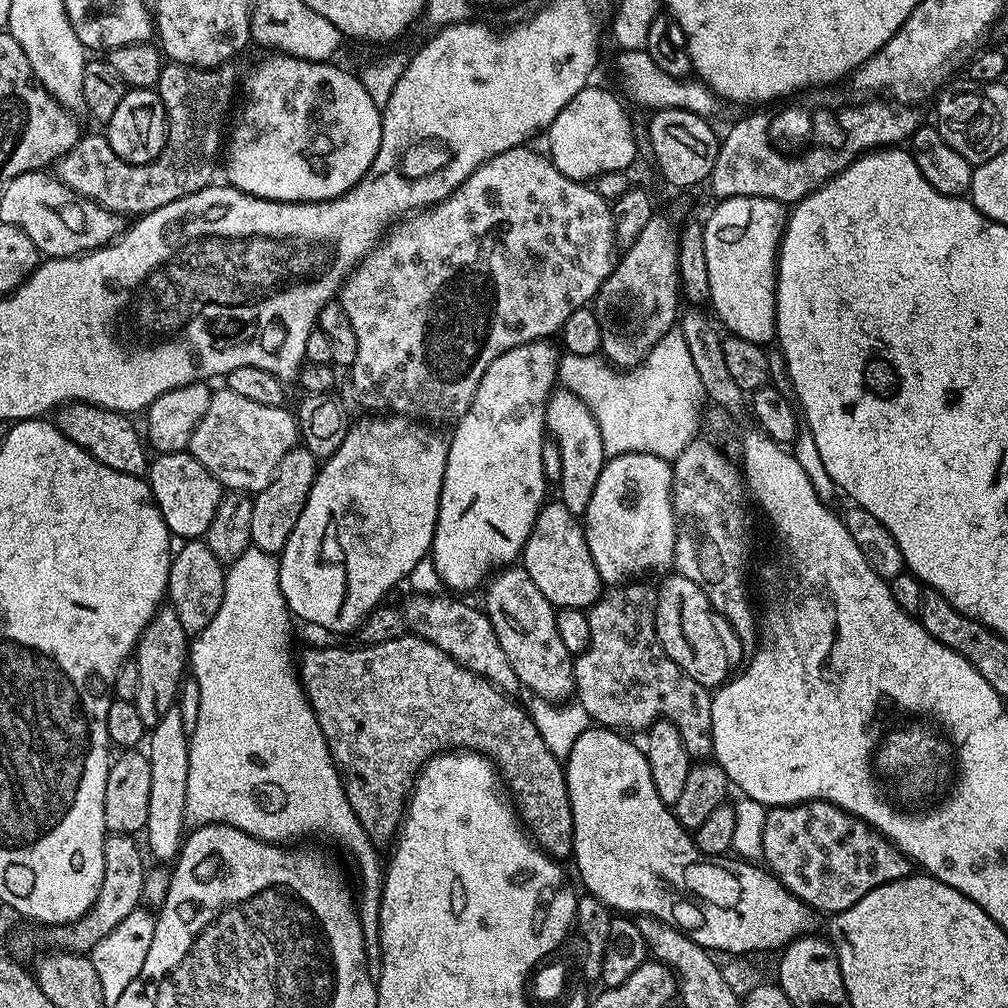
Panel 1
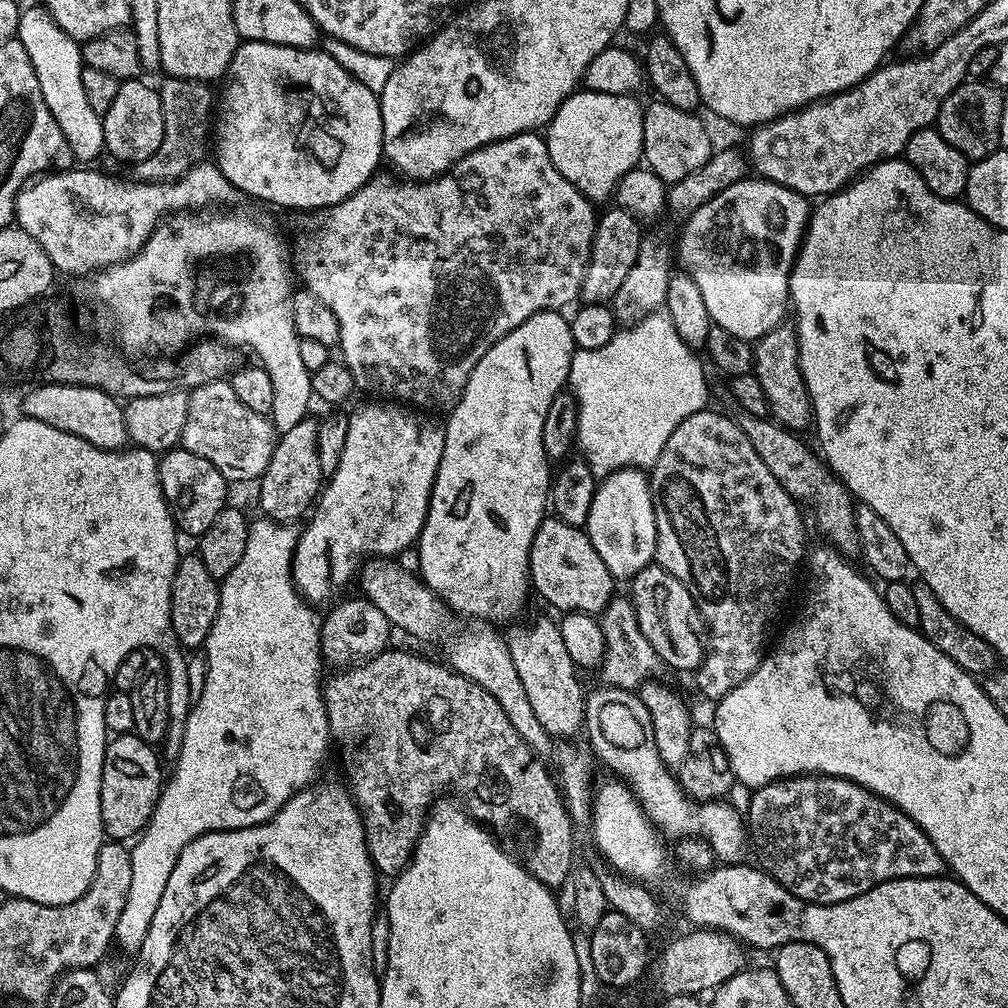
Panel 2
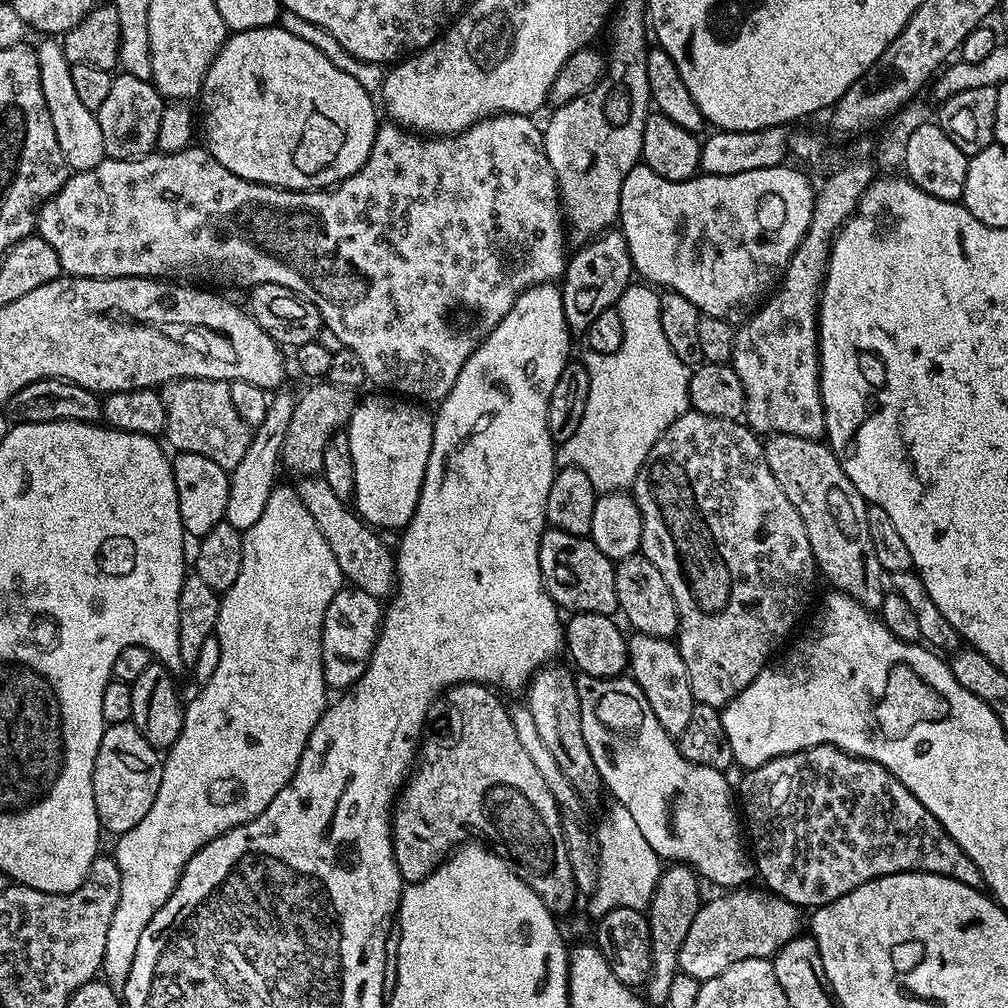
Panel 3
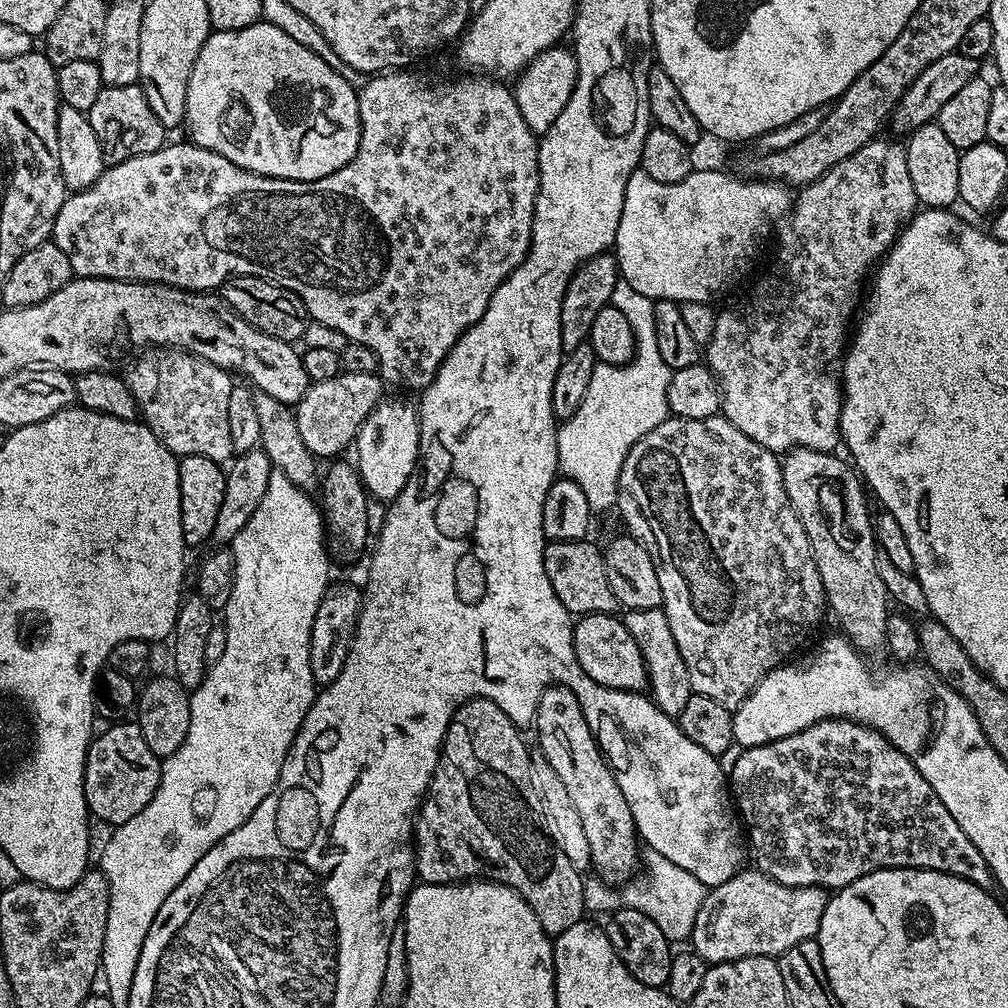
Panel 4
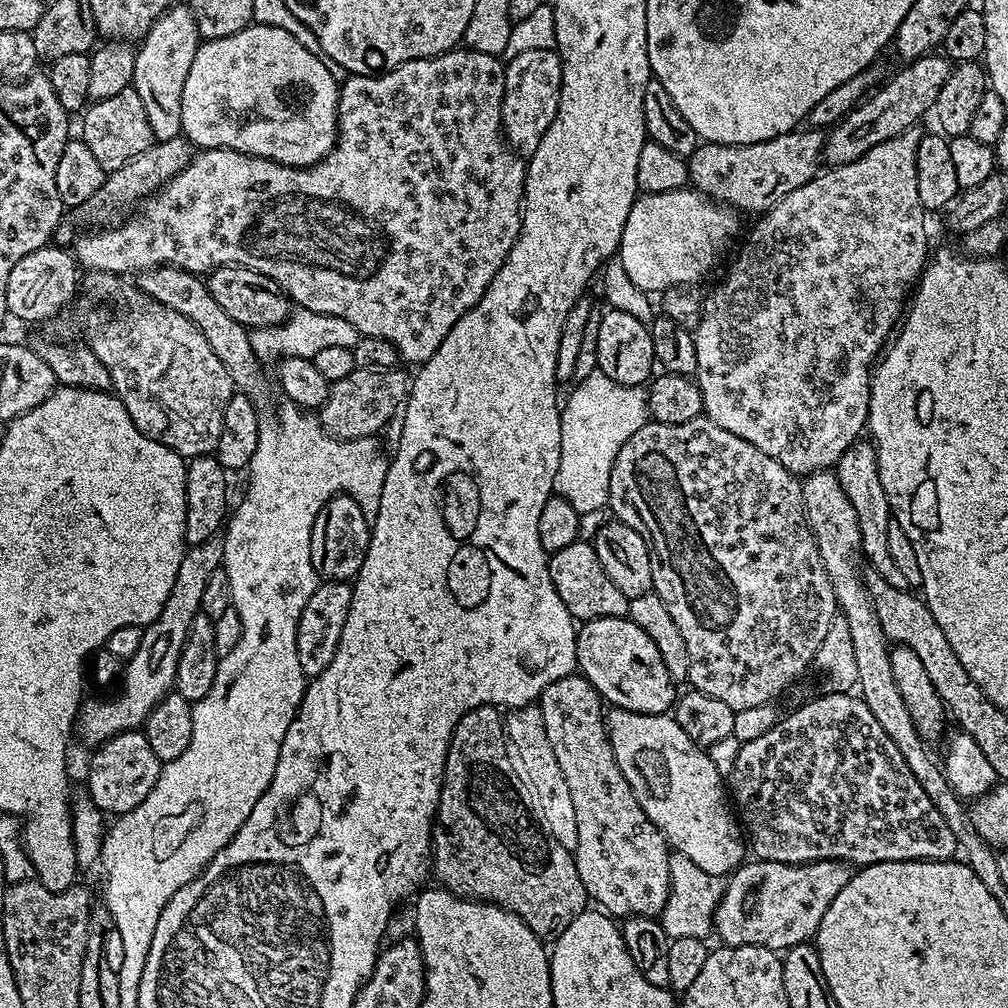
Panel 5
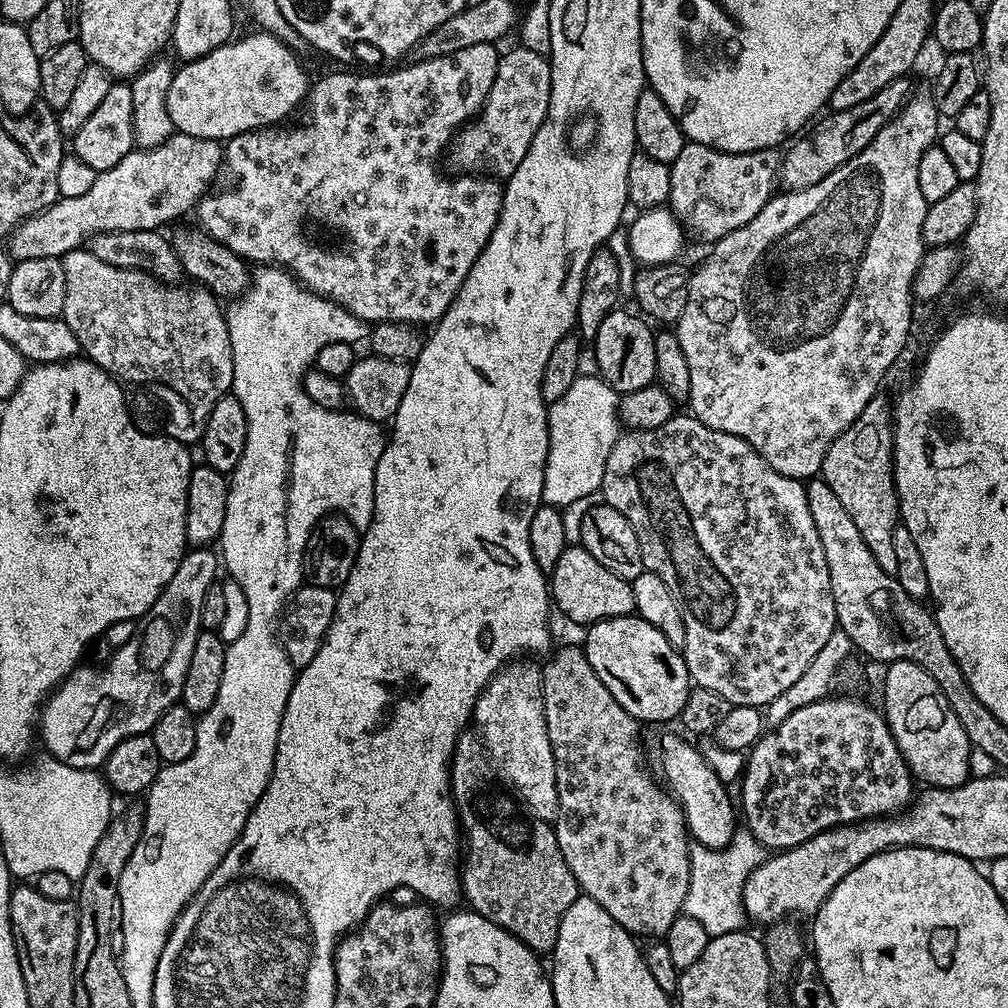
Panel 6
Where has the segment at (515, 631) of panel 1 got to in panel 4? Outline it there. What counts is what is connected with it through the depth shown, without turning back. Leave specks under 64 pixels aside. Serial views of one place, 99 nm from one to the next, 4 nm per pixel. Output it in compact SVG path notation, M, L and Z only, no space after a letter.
M548 688L536 702L535 728L536 736L540 739L539 755L554 766L558 778L562 778L566 791L570 793L574 810L578 810L578 818L590 841L592 868L609 885L624 884L637 873L642 860L636 823L630 814L630 806L626 806L626 798L622 798L622 790L618 790L618 782L607 760L596 745L590 726L586 726L578 698L574 698L568 688Z

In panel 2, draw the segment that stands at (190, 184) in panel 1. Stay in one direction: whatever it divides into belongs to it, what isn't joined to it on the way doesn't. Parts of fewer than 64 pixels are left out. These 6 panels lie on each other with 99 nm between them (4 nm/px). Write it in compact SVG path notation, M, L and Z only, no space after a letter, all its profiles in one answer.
M165 75L164 85L159 85L160 100L164 103L164 137L158 146L158 150L150 159L139 161L139 179L144 182L167 182L176 180L182 174L186 174L196 164L205 159L210 152L210 133L214 128L214 92L203 80L187 80L186 78L174 78Z

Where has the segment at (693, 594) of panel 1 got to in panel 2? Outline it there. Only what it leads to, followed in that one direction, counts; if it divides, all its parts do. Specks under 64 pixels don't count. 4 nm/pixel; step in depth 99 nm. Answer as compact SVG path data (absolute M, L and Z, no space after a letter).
M655 562L638 570L636 576L631 578L630 585L630 599L638 614L638 626L642 626L642 634L646 634L646 642L654 646L667 667L669 664L680 672L695 673L704 661L706 629L690 590L686 590L686 586L682 586L682 582L674 578L674 574L670 574L661 564Z

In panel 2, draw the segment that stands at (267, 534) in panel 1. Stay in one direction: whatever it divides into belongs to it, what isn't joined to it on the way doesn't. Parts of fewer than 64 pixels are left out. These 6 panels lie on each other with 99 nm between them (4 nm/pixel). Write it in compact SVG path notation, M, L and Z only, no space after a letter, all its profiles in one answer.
M302 418L279 433L270 462L258 481L261 513L277 524L296 522L292 520L303 517L315 505L325 480L322 466L318 466L318 423Z

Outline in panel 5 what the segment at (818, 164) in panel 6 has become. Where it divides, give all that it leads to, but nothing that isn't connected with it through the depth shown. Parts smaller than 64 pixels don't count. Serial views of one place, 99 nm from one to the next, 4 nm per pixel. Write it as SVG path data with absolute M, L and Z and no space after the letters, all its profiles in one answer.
M943 54L918 56L903 67L901 72L894 73L889 80L887 77L878 90L847 112L840 123L832 125L824 138L823 159L829 165L849 164L862 158L866 150L902 134L908 128L917 127L921 123L919 120L935 109L938 90L946 86L946 78L952 73L953 65L948 57Z

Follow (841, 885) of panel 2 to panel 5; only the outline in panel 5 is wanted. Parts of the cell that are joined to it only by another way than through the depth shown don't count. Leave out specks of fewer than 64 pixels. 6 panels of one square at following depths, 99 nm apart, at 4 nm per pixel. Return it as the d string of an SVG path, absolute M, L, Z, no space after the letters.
M842 693L817 694L813 700L805 702L801 708L793 710L789 716L781 715L775 726L766 730L750 742L740 745L738 758L730 777L730 800L738 813L739 823L750 841L750 852L757 860L782 862L783 864L819 864L821 862L843 862L848 866L863 866L878 862L902 862L903 860L951 860L957 855L958 847L955 834L946 824L945 818L934 806L926 790L917 781L910 767L906 764L901 751L890 740L890 735L882 730L878 719L874 718L866 702L859 695Z

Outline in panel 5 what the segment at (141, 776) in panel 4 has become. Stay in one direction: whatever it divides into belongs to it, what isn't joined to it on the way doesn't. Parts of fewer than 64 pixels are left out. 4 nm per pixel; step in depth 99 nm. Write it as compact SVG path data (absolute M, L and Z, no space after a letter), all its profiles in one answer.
M143 731L119 732L116 736L111 736L105 744L101 744L91 755L87 795L105 814L113 812L113 817L119 818L126 812L134 811L158 782L162 765L154 750L150 750L150 742L146 742Z

